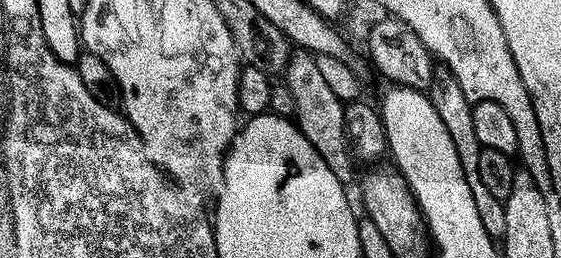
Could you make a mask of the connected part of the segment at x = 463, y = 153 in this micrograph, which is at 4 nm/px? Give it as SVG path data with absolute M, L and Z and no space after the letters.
M444 68L436 71L431 87L431 97L435 112L439 112L439 120L447 124L447 132L451 132L451 140L455 140L455 148L463 164L465 179L471 188L471 196L475 198L475 209L479 211L479 220L483 220L483 228L487 228L487 236L495 240L504 239L507 232L505 204L495 196L491 196L483 180L479 180L479 152L482 146L479 144L479 136L475 136L475 123L471 121L472 105L467 100L467 96L463 96L463 88L459 88L459 82L453 78L453 73Z

